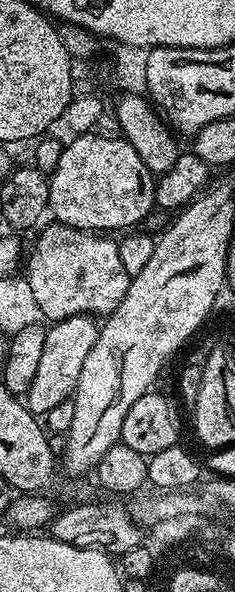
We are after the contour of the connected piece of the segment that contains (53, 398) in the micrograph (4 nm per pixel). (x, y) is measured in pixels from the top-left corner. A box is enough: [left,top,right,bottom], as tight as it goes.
[23,316,99,415]

